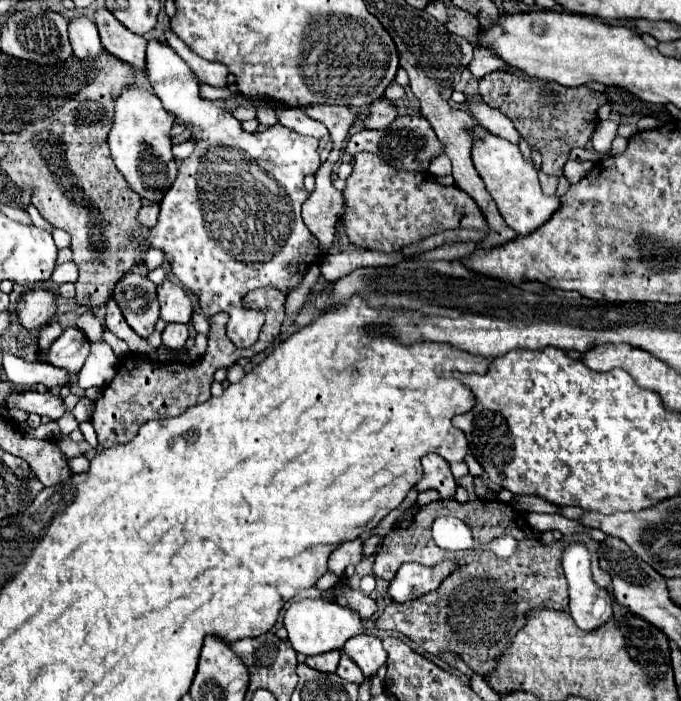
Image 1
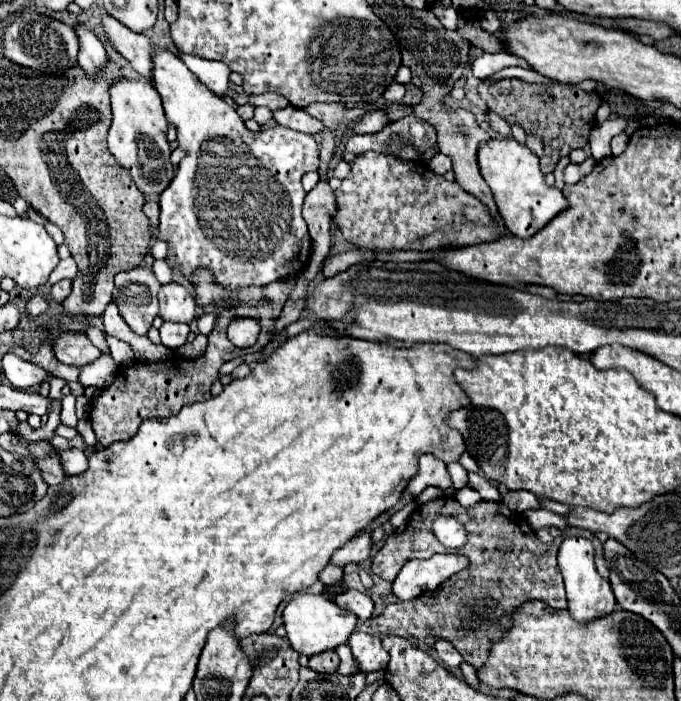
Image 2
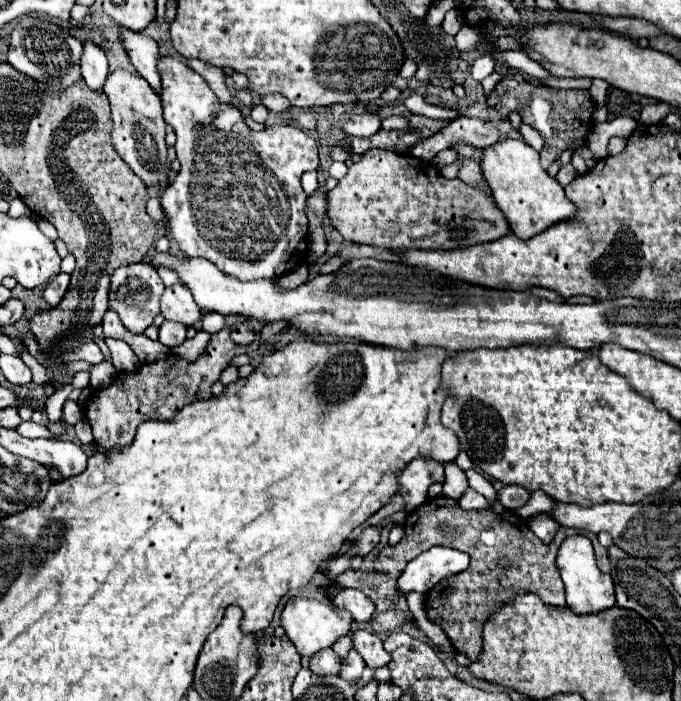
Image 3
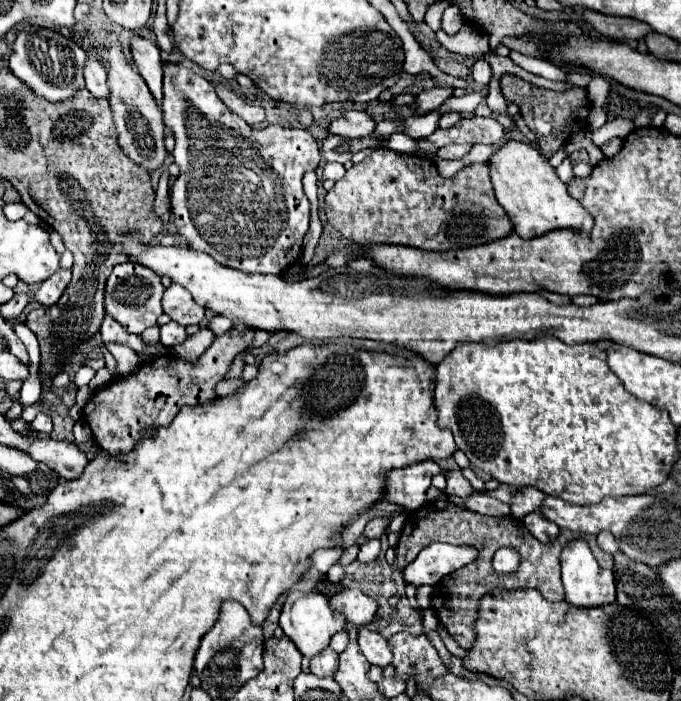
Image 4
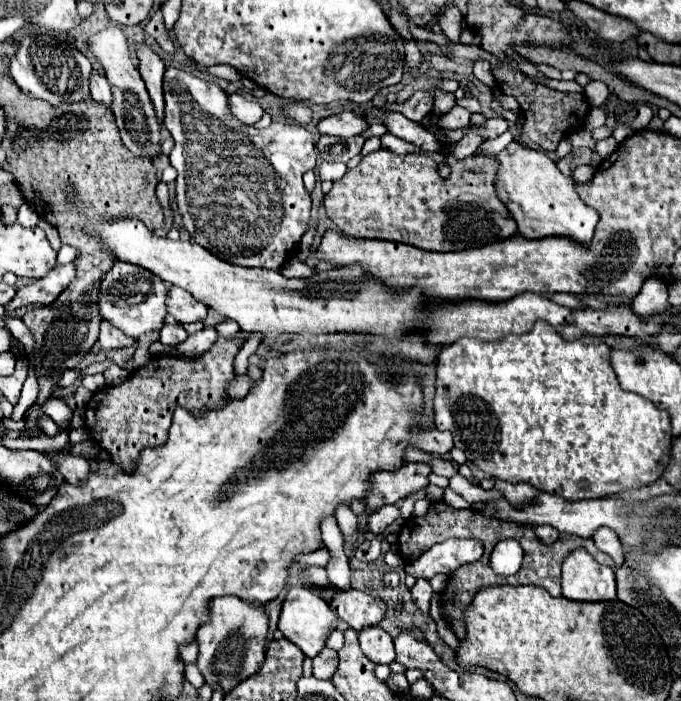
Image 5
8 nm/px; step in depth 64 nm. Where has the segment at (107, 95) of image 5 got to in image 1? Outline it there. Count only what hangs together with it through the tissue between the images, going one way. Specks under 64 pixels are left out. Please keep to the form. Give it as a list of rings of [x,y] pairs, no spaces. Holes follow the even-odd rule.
[[[86,16],[70,20],[68,30],[70,30],[70,42],[74,48],[74,54],[80,60],[94,60],[100,52],[104,52],[96,24]]]

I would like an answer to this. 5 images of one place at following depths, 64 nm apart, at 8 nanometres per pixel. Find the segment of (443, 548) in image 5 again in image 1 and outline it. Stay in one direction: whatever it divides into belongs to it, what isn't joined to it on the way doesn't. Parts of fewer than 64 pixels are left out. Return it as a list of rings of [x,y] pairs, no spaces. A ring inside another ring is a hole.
[[[442,560],[434,566],[424,566],[416,562],[402,564],[390,582],[388,594],[396,602],[408,602],[422,594],[428,594],[440,586],[440,582],[456,570],[456,560]]]

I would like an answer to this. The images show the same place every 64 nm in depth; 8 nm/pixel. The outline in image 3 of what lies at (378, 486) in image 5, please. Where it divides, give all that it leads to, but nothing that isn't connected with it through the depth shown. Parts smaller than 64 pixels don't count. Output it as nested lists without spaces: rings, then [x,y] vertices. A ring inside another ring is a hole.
[[[412,460],[404,472],[398,472],[398,494],[404,498],[404,510],[410,512],[426,502],[428,488],[444,480],[444,468],[436,460]]]

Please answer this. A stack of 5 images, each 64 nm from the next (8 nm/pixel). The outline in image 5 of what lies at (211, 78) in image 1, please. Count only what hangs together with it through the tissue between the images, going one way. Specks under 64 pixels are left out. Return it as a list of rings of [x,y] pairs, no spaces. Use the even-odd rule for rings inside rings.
[[[232,94],[232,96],[230,96],[230,110],[232,110],[232,114],[234,114],[240,122],[244,122],[244,124],[248,124],[248,126],[254,126],[254,124],[262,118],[262,114],[264,114],[264,110],[262,110],[262,106],[260,106],[258,102],[246,100],[246,98],[240,96],[240,94]]]

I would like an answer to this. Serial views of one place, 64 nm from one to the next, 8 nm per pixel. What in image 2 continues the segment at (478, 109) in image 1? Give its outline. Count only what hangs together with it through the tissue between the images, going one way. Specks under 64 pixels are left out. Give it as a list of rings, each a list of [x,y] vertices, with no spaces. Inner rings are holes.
[[[488,112],[488,124],[498,132],[498,134],[502,134],[502,136],[512,136],[510,134],[510,124],[506,122],[506,120],[502,120],[498,114],[494,114],[494,112]]]

